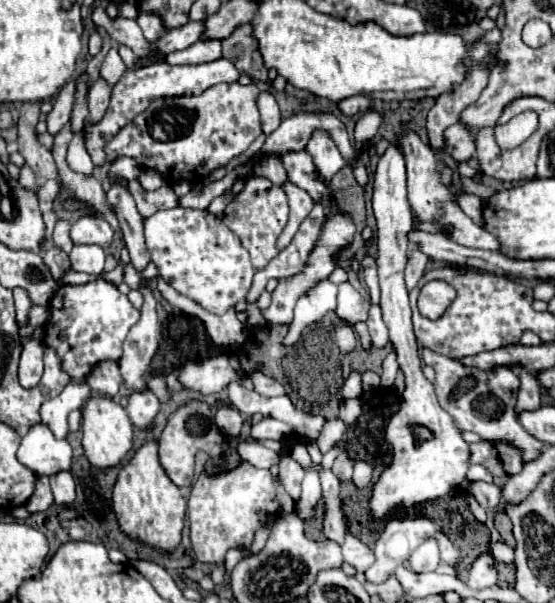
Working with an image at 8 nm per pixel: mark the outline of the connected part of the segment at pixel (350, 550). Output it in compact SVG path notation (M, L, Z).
M346 533L346 541L342 543L342 553L344 553L344 561L348 565L352 565L358 573L364 573L372 563L374 563L374 553L372 549L368 549L358 537L354 537L352 533Z

